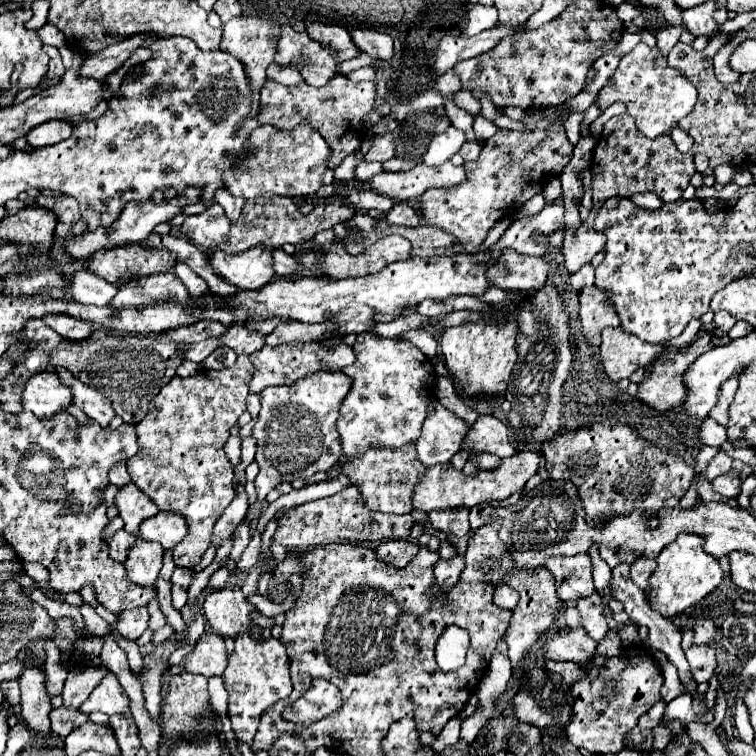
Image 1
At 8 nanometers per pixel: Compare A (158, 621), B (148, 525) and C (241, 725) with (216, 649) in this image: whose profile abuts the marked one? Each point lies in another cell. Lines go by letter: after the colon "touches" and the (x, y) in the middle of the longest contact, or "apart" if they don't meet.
A: apart
B: apart
C: touches (226, 664)

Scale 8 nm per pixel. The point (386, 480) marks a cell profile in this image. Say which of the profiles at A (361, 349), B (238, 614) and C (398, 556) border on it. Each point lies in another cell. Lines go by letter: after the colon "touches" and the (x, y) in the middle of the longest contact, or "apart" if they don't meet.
A: touches (380, 448)
B: apart
C: apart

